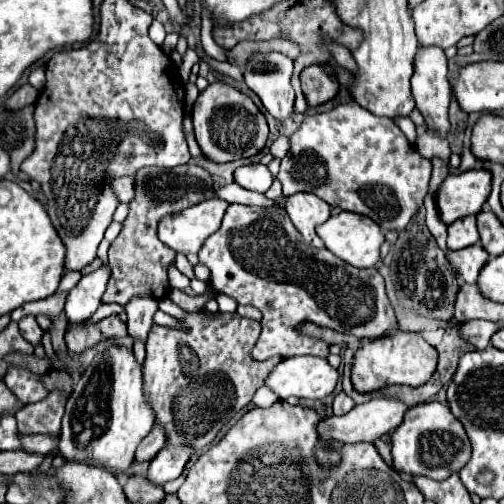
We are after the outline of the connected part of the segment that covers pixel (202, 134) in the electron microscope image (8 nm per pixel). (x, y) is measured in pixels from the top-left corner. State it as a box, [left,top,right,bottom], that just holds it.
[191,81,269,163]

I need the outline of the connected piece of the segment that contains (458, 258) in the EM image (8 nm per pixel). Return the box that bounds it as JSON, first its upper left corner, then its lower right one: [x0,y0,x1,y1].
[447,243,489,283]

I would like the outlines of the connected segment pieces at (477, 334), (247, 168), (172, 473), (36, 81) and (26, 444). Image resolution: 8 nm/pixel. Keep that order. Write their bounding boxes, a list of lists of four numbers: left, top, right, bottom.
[[459,321,501,349],[233,163,273,193],[147,445,193,485],[28,68,46,91],[19,435,59,453]]

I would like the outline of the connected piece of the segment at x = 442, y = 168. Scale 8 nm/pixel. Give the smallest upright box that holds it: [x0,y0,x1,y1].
[428,157,449,195]

